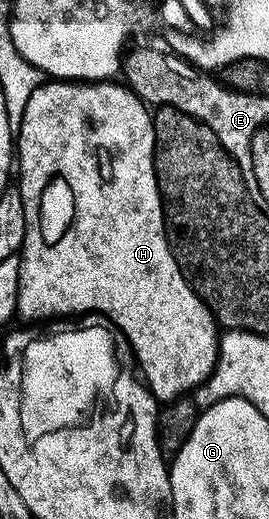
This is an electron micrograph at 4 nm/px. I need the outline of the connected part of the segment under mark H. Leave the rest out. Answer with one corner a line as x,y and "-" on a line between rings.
46,82
37,88
32,94
31,100
28,101
28,108
24,110
24,118
20,121
20,135
16,140
16,176
22,179
20,191
24,198
24,214
26,215
26,241
20,253
22,269
20,270
20,298
18,299
18,316
26,320
52,320
60,316
76,316
81,314
86,316
90,314
90,306
98,304
98,298
116,298
116,302
132,302
132,312
144,312
144,334
138,334
129,347
138,359
138,364
142,367
141,375
144,377
144,383
147,388
154,394
154,399
163,405
168,405
174,400
183,399
187,394
193,393
202,387
211,376
214,375
214,369
218,366
218,349
220,347
220,325
215,320
210,308
201,300
198,295
190,288
190,283
182,276
180,266
170,249
170,243
166,237
166,211
162,208
162,195
158,189
158,175
154,169
154,151
156,150
156,134
154,133
154,117
151,109
143,104
135,92
131,92
129,87
123,86
118,82

